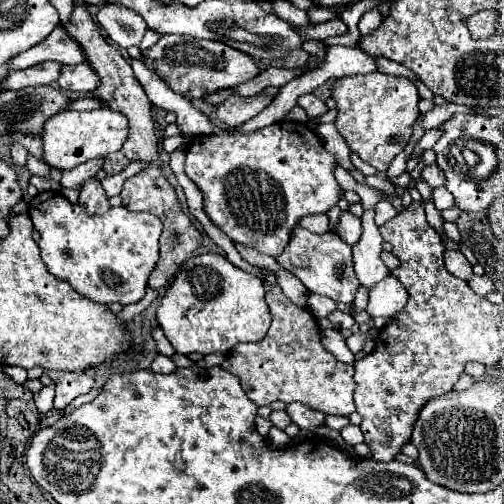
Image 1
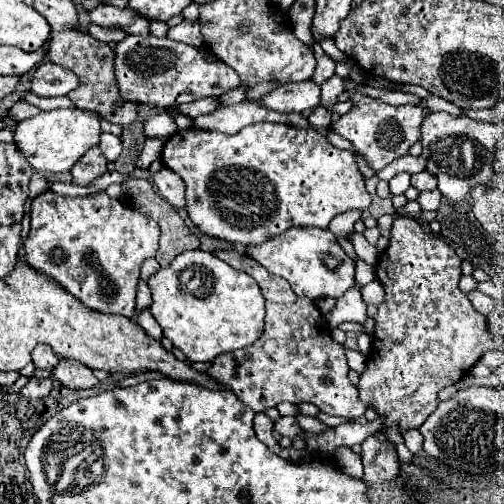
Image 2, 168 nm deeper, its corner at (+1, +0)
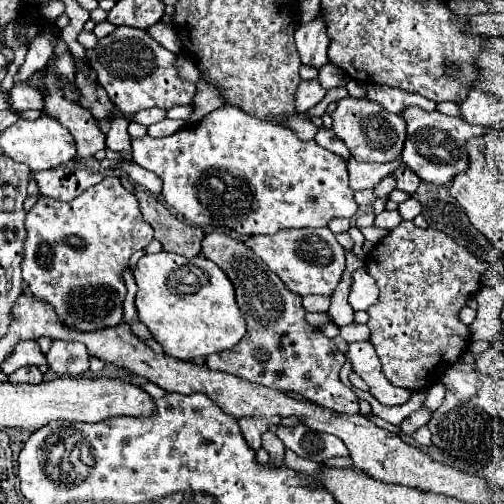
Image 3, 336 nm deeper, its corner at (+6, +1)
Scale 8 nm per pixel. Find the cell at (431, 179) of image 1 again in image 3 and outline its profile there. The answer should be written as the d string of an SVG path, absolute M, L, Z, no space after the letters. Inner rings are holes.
M399 167L395 173L391 173L393 177L395 177L395 187L399 189L399 191L405 191L405 193L415 193L415 189L419 187L419 183L421 183L421 179L413 173L413 171L409 171L409 167Z

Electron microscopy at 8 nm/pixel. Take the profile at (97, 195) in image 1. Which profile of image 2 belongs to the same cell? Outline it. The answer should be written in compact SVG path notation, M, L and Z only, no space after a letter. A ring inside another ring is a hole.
M90 148L78 164L72 168L72 184L76 186L90 186L96 178L100 178L106 172L106 158L102 156L100 148Z

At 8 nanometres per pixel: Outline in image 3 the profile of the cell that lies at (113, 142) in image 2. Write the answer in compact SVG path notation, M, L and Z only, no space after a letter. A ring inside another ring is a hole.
M115 113L111 119L111 129L107 133L107 149L121 153L121 161L133 163L131 157L131 137L127 133L127 117L123 113Z

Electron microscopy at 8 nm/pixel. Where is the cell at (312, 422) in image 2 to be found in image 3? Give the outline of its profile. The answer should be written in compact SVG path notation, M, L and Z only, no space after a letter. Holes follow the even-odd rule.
M241 417L239 419L239 427L241 427L241 433L245 437L245 441L249 443L251 449L261 449L262 435L268 431L270 424L279 424L282 421L282 417Z

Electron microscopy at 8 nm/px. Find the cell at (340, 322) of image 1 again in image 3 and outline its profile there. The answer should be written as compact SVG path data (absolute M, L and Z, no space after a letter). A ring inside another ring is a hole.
M359 323L345 325L345 327L341 327L341 337L347 343L353 343L353 341L369 341L369 327L367 325L359 325Z

